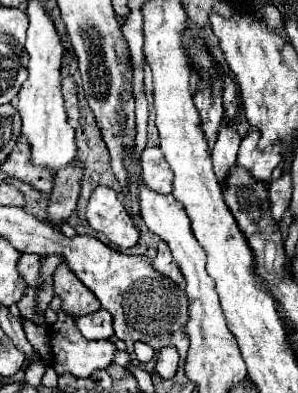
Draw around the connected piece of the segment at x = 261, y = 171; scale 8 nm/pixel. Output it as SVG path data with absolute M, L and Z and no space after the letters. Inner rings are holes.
M250 128L250 132L242 138L242 144L238 150L238 164L246 166L246 170L250 170L250 174L256 180L270 182L272 170L276 166L280 166L280 162L282 162L282 148L276 142L264 150L260 150L258 140L260 140L260 130Z

